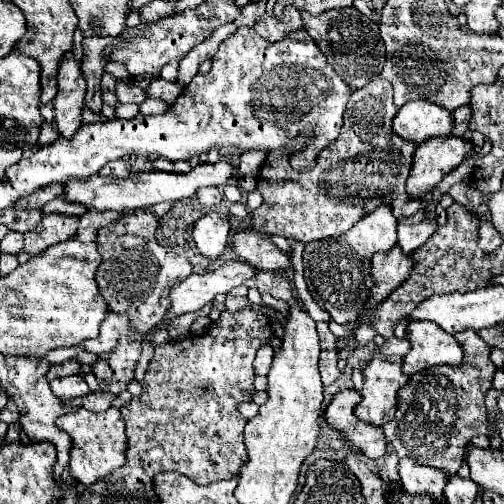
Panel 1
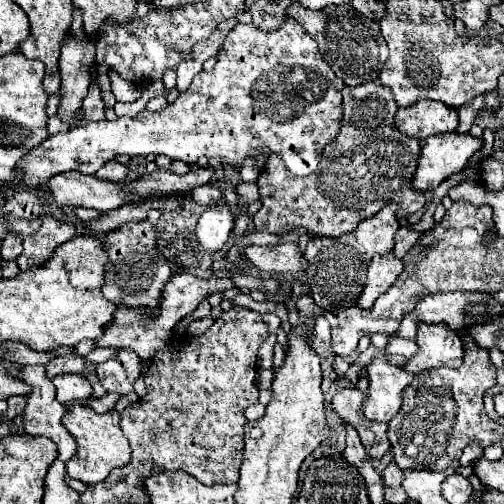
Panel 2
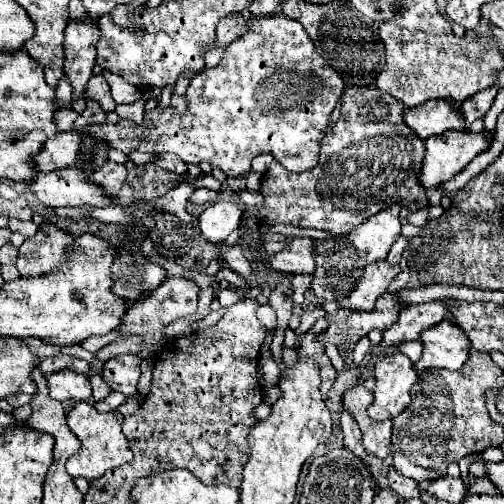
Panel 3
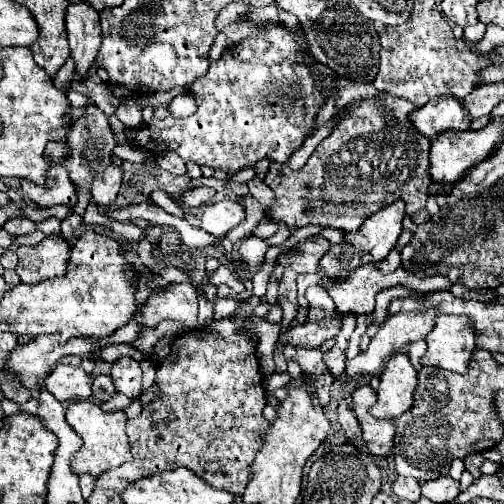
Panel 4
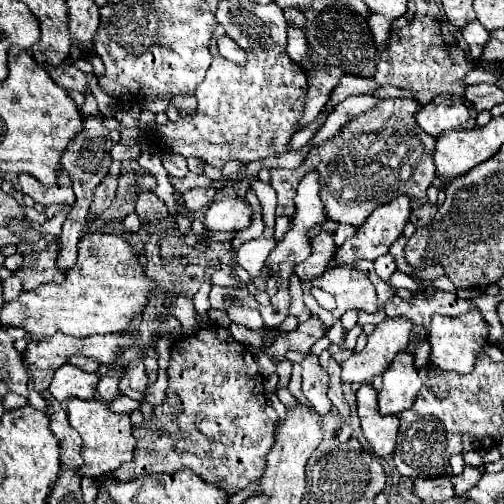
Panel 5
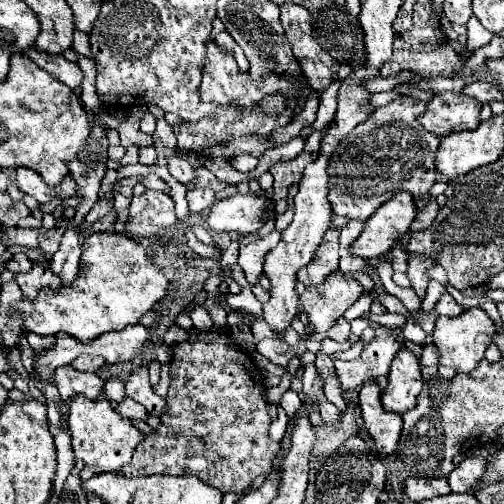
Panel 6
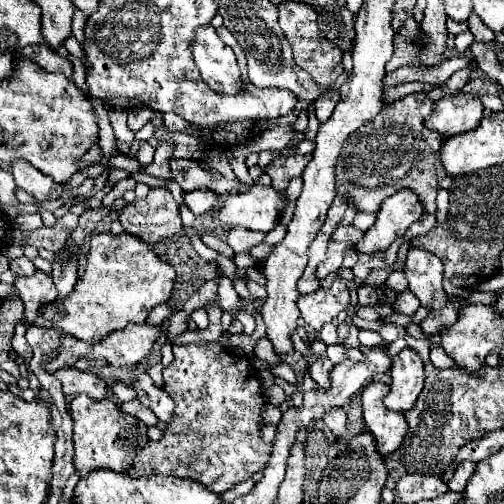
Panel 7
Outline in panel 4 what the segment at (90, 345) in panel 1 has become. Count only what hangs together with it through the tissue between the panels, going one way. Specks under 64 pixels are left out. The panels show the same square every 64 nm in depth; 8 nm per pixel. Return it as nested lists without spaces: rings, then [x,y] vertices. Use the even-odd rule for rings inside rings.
[[[172,284],[164,292],[148,298],[146,306],[138,310],[140,314],[134,318],[140,326],[154,328],[162,320],[178,320],[188,326],[188,330],[198,328],[198,320],[194,318],[198,310],[196,288],[192,284]]]

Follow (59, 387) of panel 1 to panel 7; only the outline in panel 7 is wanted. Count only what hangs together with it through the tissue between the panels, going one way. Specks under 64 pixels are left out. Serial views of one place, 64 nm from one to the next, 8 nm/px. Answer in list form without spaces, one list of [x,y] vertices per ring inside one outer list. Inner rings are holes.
[[[60,368],[54,372],[54,376],[62,382],[62,390],[66,396],[88,394],[92,400],[104,400],[108,394],[106,382],[92,372],[82,372],[76,368]]]

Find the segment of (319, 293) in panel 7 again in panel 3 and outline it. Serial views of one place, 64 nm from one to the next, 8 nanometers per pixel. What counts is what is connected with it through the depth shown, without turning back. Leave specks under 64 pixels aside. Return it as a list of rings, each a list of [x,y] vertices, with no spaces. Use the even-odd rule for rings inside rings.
[[[384,260],[376,264],[368,264],[356,286],[346,296],[338,298],[340,308],[372,312],[376,300],[388,290],[390,280],[394,280],[398,274],[400,274],[400,266],[388,266]],[[296,274],[292,278],[292,284],[294,284],[294,302],[298,306],[302,306],[304,302],[304,292],[310,288],[312,284],[312,274]]]

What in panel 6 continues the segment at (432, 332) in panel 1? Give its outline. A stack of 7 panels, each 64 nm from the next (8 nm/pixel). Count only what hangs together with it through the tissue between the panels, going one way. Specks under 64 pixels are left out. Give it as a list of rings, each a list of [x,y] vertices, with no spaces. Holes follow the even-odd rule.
[[[468,308],[458,318],[438,318],[434,330],[434,344],[440,350],[440,362],[460,372],[472,372],[484,358],[486,348],[494,342],[498,328],[482,308]]]

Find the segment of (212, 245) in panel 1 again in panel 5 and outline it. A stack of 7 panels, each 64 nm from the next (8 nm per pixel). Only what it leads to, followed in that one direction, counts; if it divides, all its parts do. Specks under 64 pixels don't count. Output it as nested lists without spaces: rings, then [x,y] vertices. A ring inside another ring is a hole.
[[[220,198],[212,202],[204,216],[204,226],[210,232],[246,230],[252,224],[252,206],[246,198]]]

